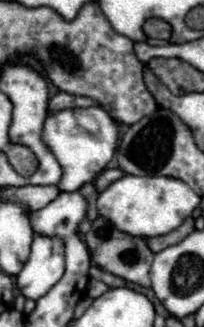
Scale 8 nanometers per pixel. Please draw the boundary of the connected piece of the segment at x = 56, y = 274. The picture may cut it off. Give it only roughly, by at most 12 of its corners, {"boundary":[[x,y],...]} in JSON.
{"boundary":[[36,234],[16,276],[36,300],[64,274],[64,242]]}

